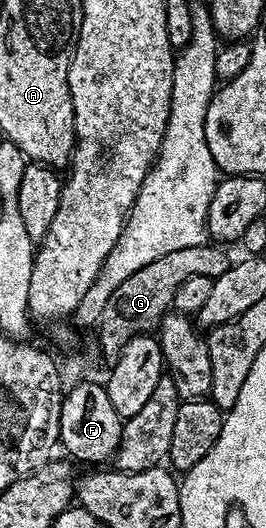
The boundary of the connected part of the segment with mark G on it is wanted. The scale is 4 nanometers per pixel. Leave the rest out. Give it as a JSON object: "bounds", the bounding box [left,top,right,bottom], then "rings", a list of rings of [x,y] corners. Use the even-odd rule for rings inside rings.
{"bounds":[96,242,231,369],"rings":[[[207,242],[164,254],[131,274],[112,292],[96,325],[98,344],[107,369],[114,368],[119,361],[120,350],[128,341],[157,331],[163,317],[173,307],[175,292],[180,288],[181,283],[192,277],[214,279],[230,268],[231,257],[228,258],[220,248],[223,247]]]}

